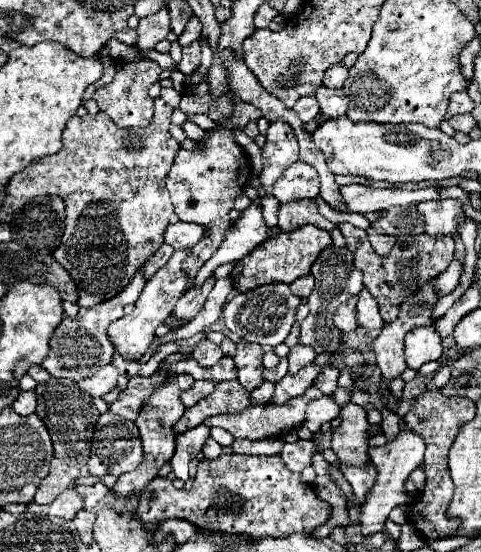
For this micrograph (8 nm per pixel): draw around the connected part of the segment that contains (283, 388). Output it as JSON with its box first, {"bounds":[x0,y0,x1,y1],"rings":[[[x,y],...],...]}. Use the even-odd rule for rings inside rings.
{"bounds":[271,363,327,405],"rings":[[[309,363],[305,365],[299,373],[295,375],[285,375],[281,381],[275,383],[275,395],[271,401],[275,401],[277,405],[281,405],[283,401],[287,401],[289,397],[299,397],[307,391],[307,387],[313,385],[315,377],[319,375],[321,369],[325,369],[327,365],[317,365],[317,363]]]}

